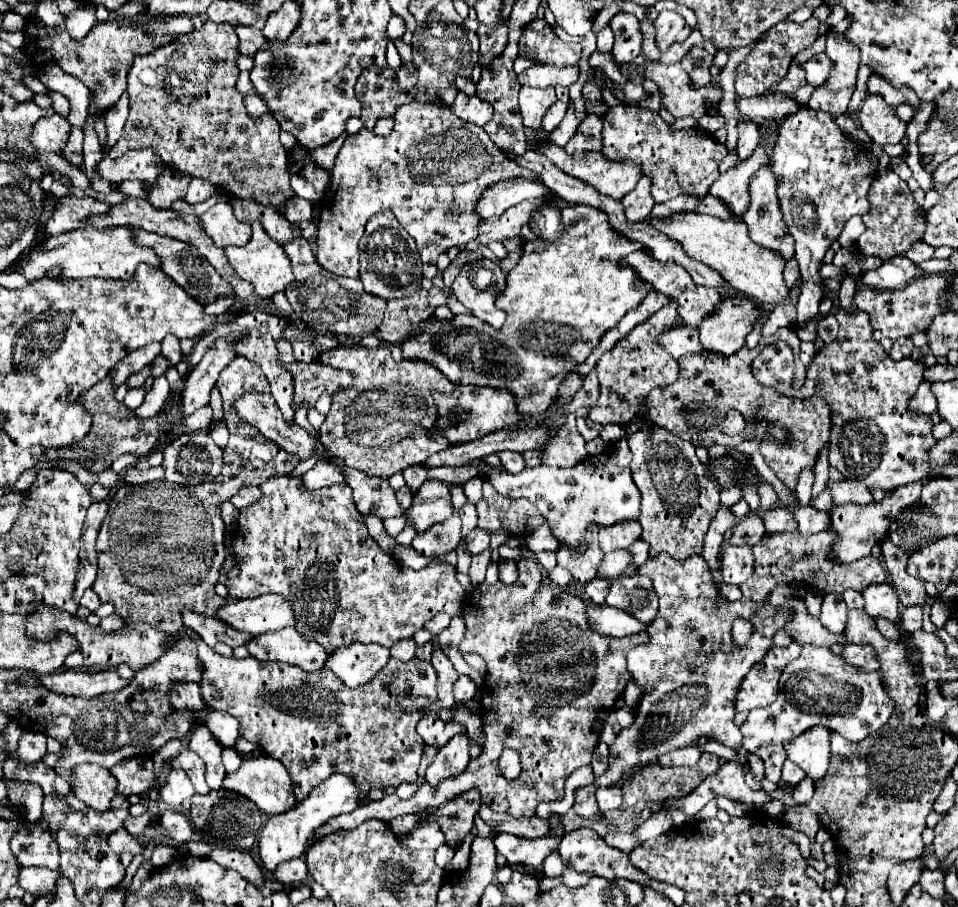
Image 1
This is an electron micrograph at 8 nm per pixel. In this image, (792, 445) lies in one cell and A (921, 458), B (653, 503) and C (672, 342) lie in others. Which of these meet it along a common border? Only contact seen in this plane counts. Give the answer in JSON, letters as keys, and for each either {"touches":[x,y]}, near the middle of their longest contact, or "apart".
{"A":{"touches":[828,403]},"B":{"touches":[674,433]},"C":{"touches":[690,352]}}

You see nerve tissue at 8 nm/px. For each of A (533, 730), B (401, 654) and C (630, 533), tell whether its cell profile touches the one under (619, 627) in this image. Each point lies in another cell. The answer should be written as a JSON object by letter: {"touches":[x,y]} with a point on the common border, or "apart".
{"A":{"touches":[601,633]},"B":"apart","C":"apart"}

